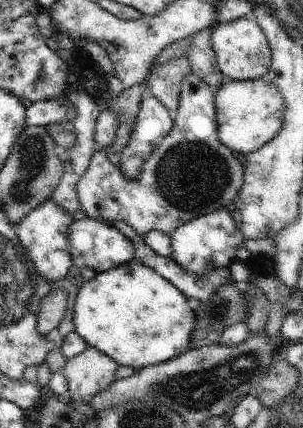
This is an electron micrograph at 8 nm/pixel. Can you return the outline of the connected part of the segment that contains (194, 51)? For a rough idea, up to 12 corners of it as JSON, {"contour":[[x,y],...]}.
{"contour":[[193,35],[187,57],[192,73],[217,93],[222,74],[210,38]]}

